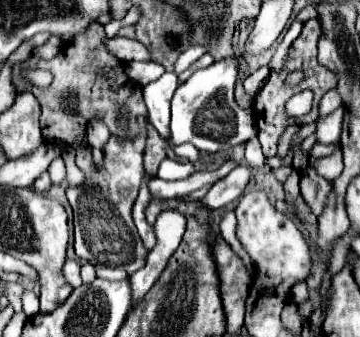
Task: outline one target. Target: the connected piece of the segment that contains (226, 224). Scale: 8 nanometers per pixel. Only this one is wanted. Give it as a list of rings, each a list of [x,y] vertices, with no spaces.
[[[226,211],[226,213],[222,215],[222,221],[220,221],[220,233],[222,233],[222,237],[232,245],[232,249],[244,259],[244,263],[248,265],[248,271],[254,273],[254,267],[252,267],[252,261],[250,261],[248,253],[244,251],[244,247],[242,247],[240,241],[236,239],[236,217],[234,217],[234,211]]]

